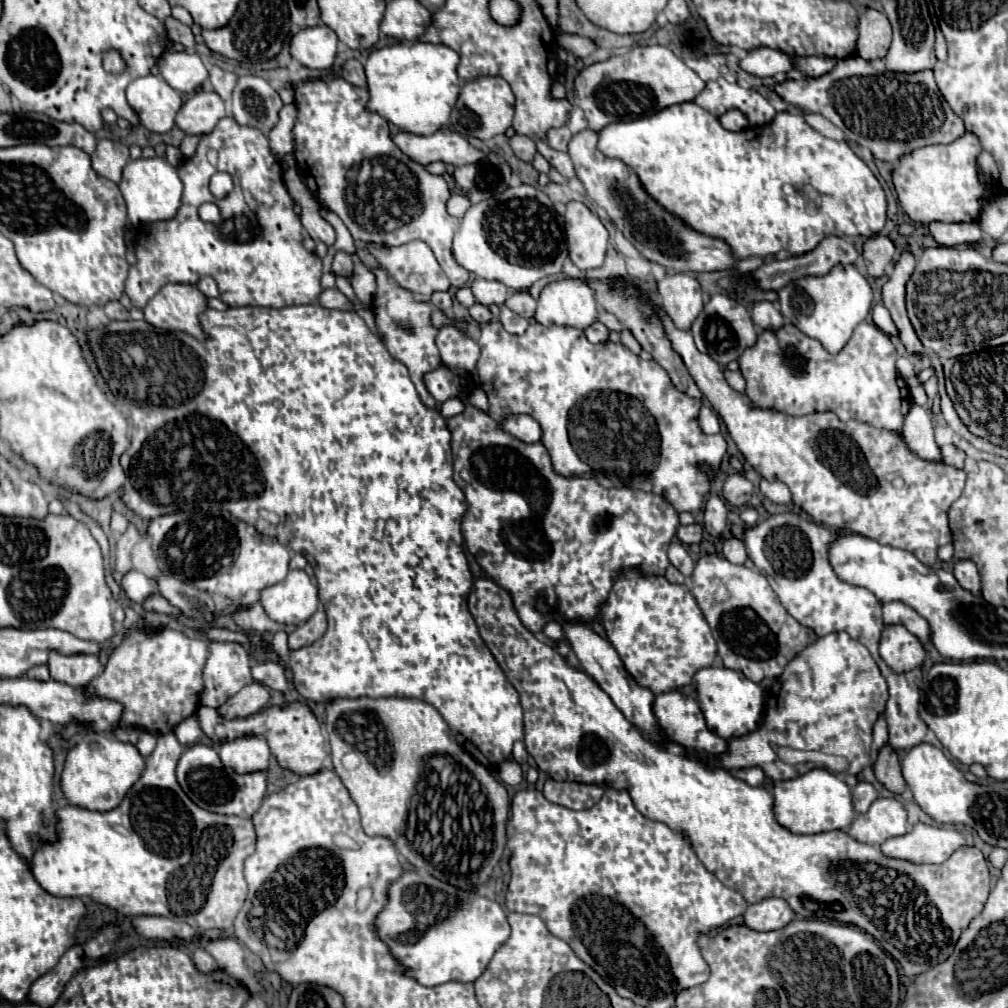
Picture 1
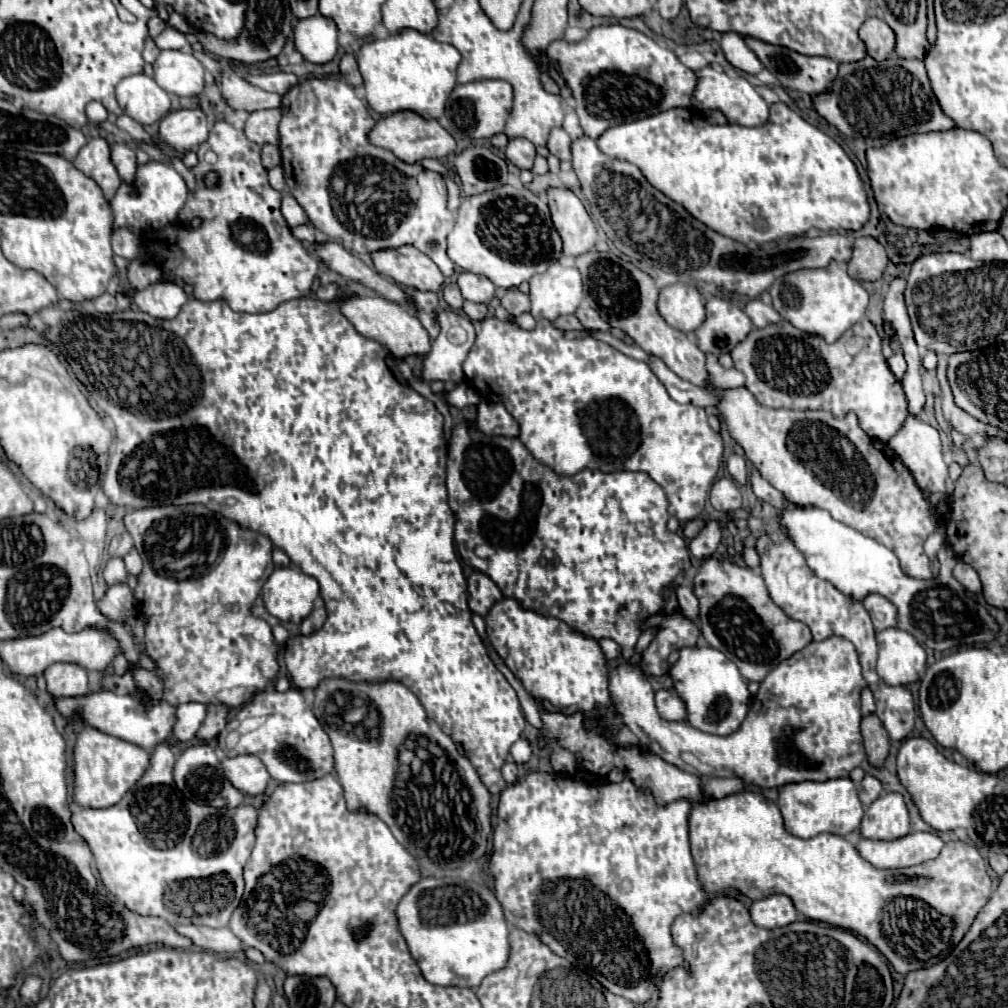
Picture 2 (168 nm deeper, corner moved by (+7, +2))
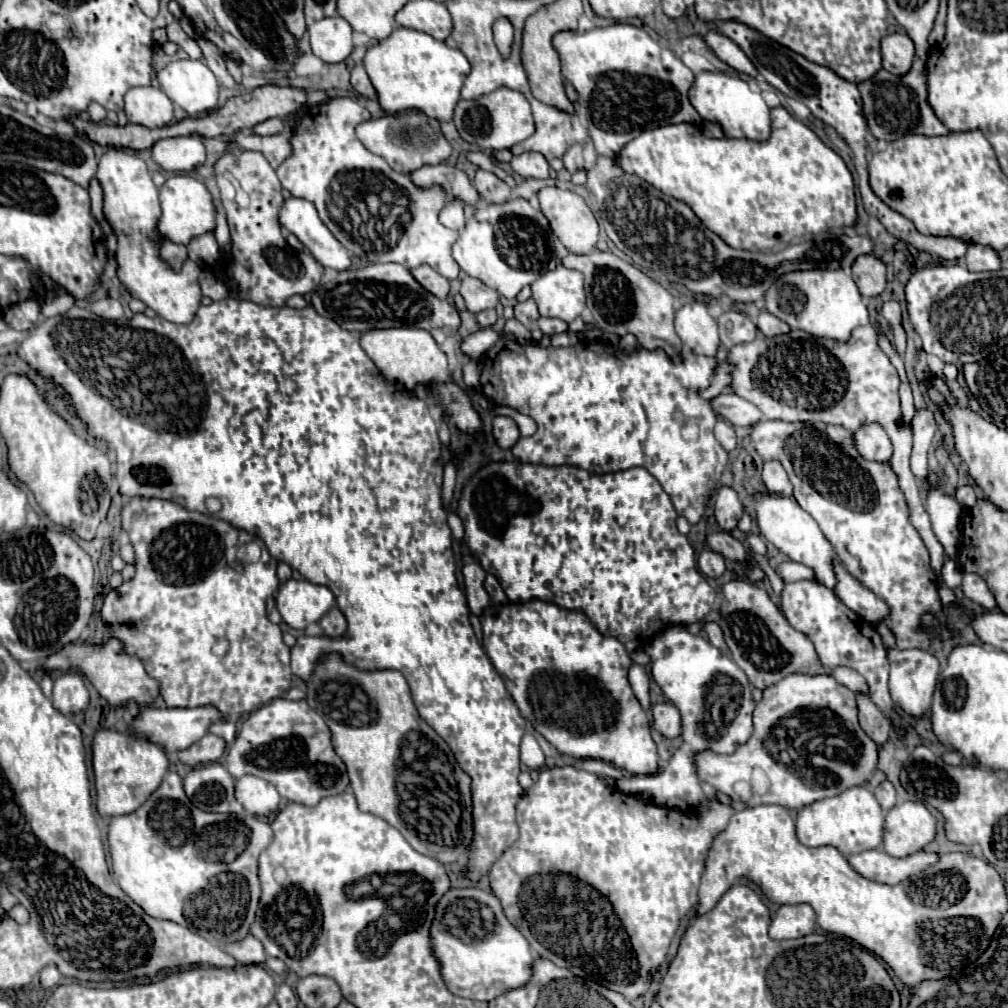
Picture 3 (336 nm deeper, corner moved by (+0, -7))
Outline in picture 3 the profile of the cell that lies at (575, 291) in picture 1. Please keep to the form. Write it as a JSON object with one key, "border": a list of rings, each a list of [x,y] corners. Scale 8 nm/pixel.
{"border":[[[560,265],[532,283],[532,299],[542,317],[556,317],[570,323],[586,307],[584,279],[578,271]]]}

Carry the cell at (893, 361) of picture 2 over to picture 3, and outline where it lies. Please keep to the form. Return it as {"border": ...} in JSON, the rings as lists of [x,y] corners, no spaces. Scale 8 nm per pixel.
{"border":[[[902,381],[902,385],[900,385],[900,403],[902,403],[902,411],[904,411],[904,423],[910,423],[916,409],[914,409],[914,401],[912,401],[912,387],[908,381]]]}

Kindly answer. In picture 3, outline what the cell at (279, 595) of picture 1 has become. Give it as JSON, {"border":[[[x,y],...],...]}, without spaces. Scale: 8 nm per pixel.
{"border":[[[306,579],[284,581],[276,595],[276,609],[280,611],[284,623],[292,629],[306,629],[308,625],[320,621],[332,605],[332,591]]]}

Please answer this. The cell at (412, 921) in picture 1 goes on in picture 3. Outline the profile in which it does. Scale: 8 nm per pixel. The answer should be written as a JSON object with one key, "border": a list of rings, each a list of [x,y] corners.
{"border":[[[450,889],[436,905],[430,943],[448,991],[458,997],[490,1001],[504,991],[522,987],[532,975],[530,945],[506,919],[500,901],[490,891]]]}

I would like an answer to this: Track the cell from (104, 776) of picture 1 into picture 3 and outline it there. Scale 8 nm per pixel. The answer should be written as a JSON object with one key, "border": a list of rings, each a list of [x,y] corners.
{"border":[[[102,729],[92,741],[92,769],[96,785],[96,809],[102,817],[126,815],[136,811],[160,785],[168,771],[168,757],[158,745],[132,737],[130,733]]]}

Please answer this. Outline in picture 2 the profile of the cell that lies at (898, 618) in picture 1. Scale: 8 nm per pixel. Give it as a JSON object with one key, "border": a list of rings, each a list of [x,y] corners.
{"border":[[[867,594],[861,604],[865,606],[865,610],[869,610],[869,616],[871,616],[873,626],[875,626],[877,632],[897,624],[897,620],[895,620],[897,618],[897,608],[885,596],[881,596],[881,594]]]}

